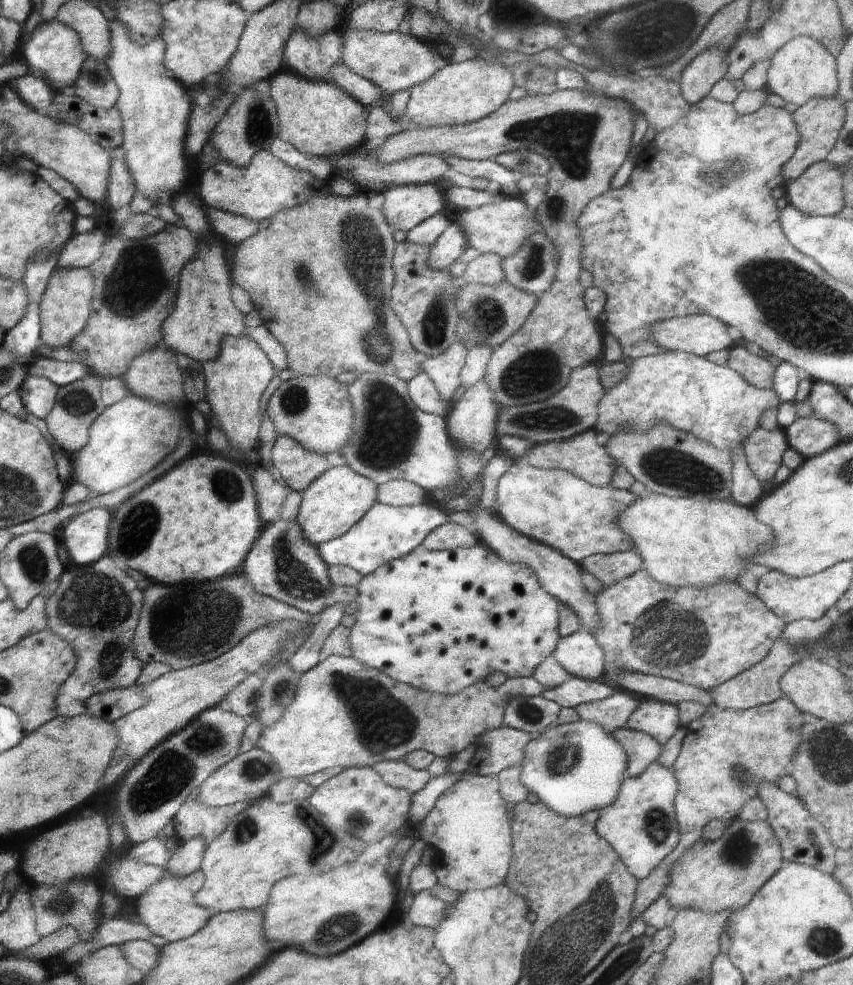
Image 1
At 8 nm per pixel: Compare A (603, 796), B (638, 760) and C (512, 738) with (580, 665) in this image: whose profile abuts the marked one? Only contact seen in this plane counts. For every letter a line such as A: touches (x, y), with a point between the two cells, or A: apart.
A: apart
B: apart
C: apart

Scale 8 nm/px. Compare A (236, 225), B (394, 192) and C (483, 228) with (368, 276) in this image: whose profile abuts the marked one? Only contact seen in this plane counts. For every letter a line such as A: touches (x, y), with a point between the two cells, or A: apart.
A: touches (248, 237)
B: touches (383, 213)
C: apart

